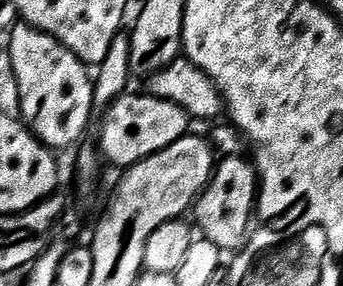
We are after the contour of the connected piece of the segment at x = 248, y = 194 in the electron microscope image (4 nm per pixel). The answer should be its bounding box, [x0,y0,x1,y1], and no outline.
[195,155,259,254]

